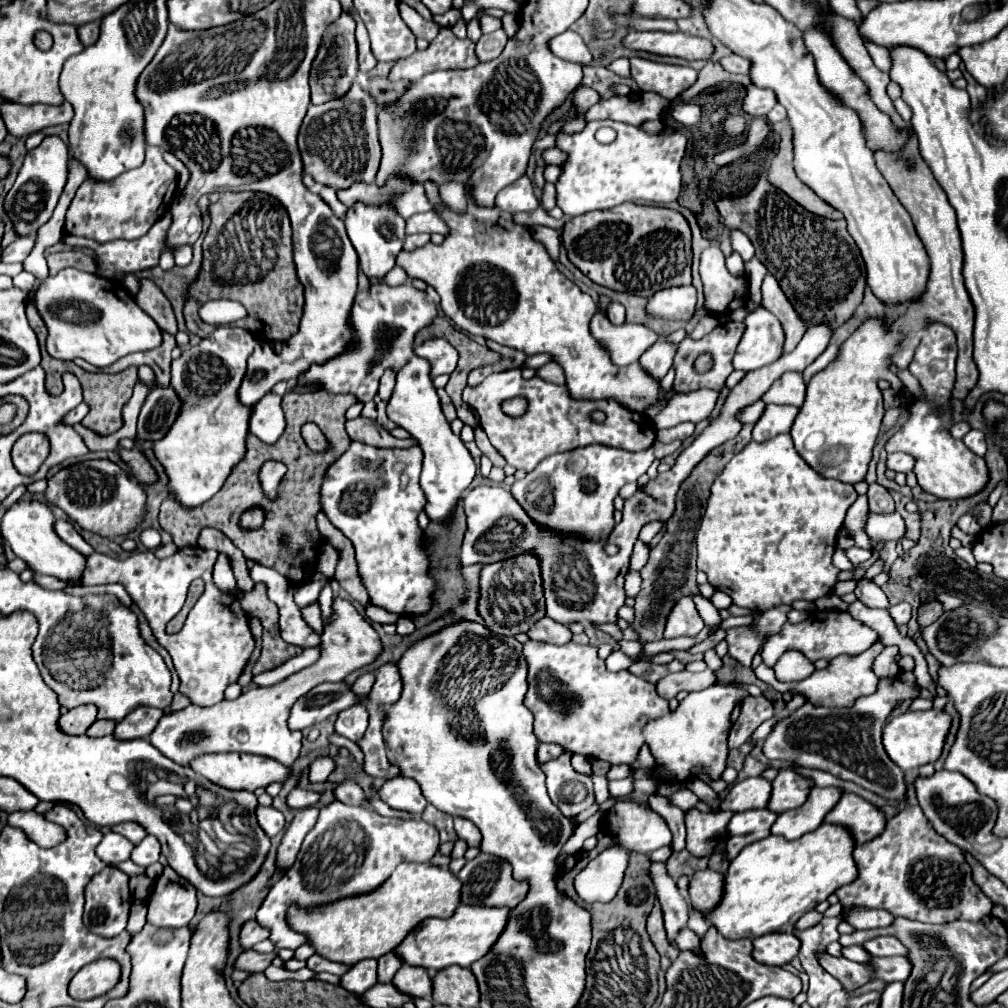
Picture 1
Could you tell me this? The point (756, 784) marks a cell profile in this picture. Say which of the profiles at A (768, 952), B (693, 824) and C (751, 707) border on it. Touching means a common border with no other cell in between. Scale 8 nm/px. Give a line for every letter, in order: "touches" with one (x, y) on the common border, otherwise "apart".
A: apart
B: touches (725, 810)
C: apart

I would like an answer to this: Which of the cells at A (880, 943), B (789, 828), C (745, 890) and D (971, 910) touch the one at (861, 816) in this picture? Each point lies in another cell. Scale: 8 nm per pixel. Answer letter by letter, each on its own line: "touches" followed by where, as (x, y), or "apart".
A: apart
B: touches (831, 808)
C: touches (842, 827)
D: touches (872, 837)

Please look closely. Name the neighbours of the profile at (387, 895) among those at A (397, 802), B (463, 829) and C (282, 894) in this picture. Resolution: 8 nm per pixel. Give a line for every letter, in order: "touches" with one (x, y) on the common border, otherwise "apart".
A: apart
B: apart
C: touches (341, 898)

